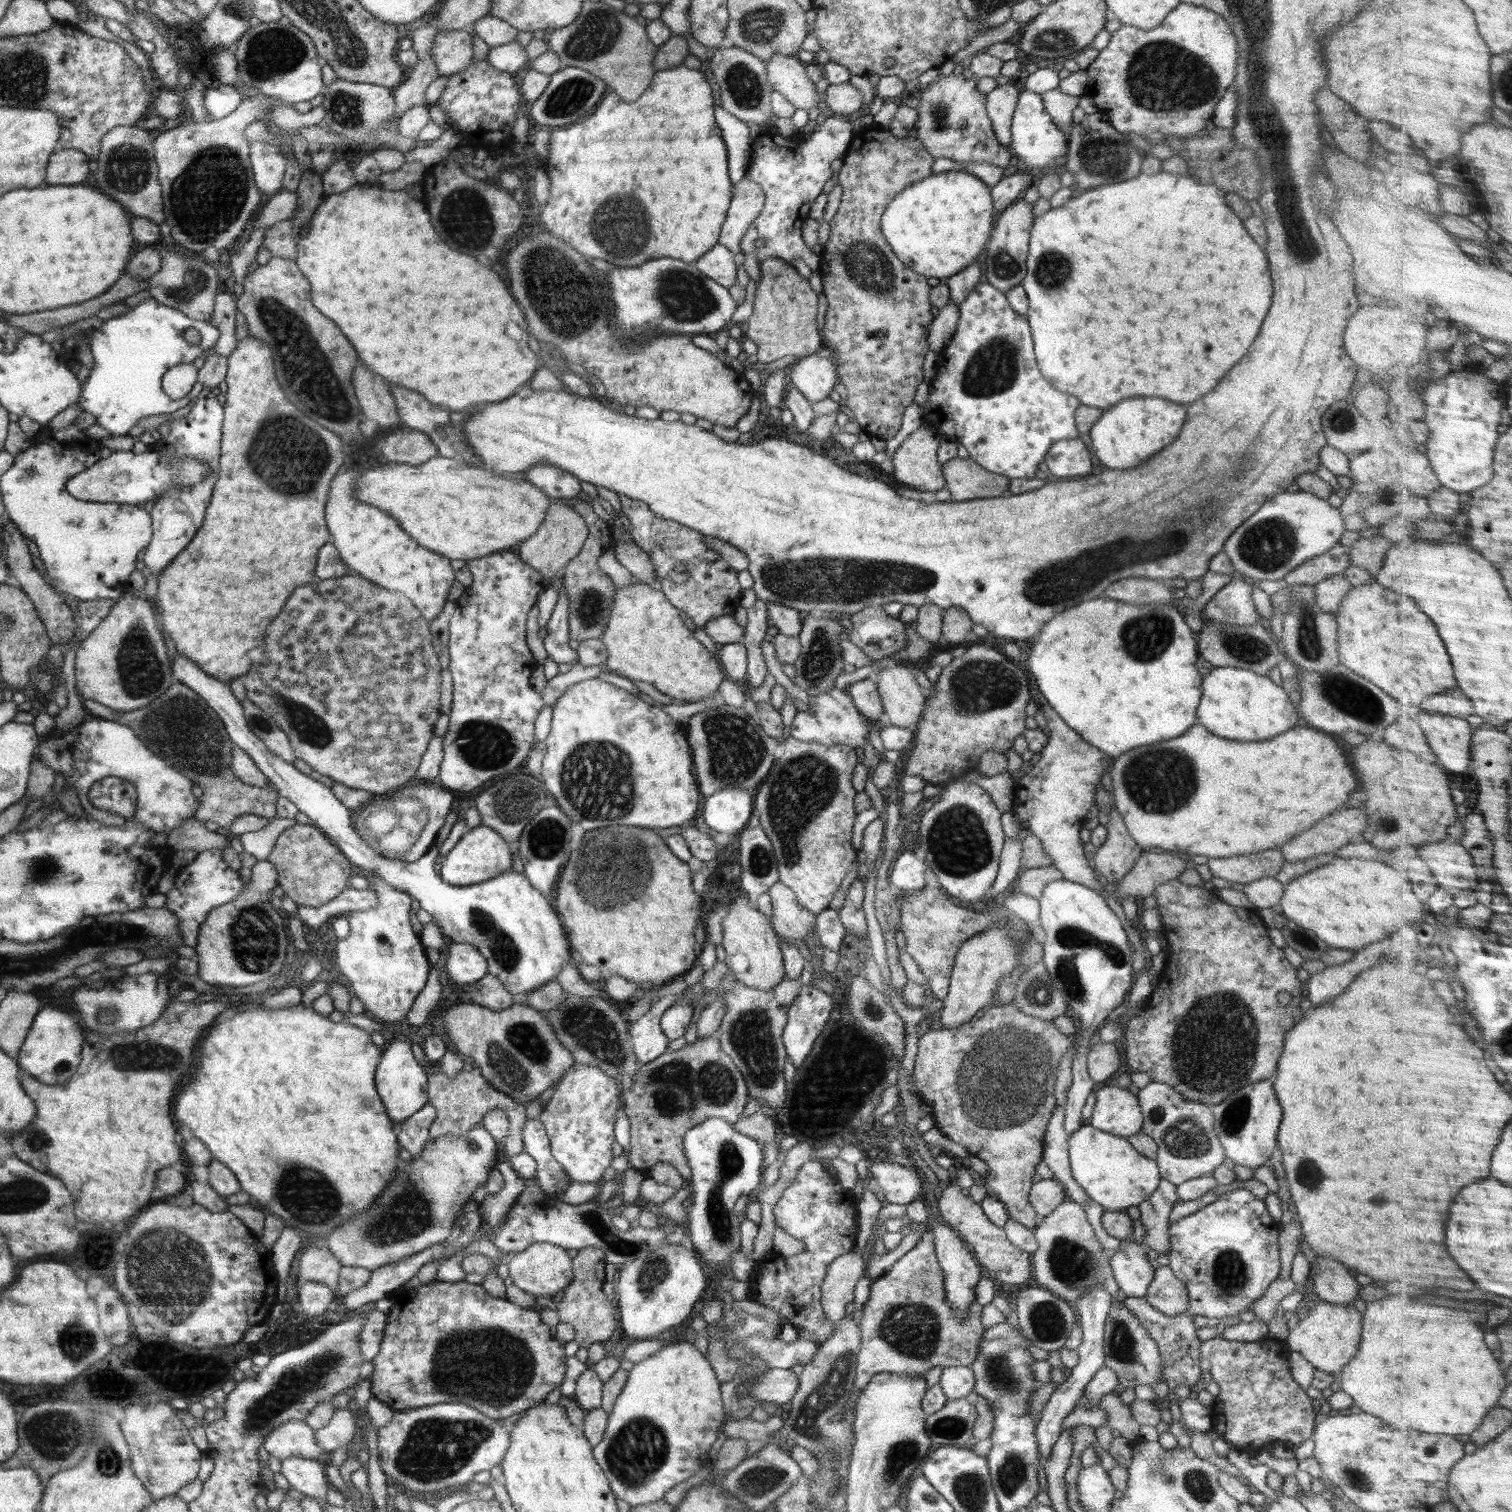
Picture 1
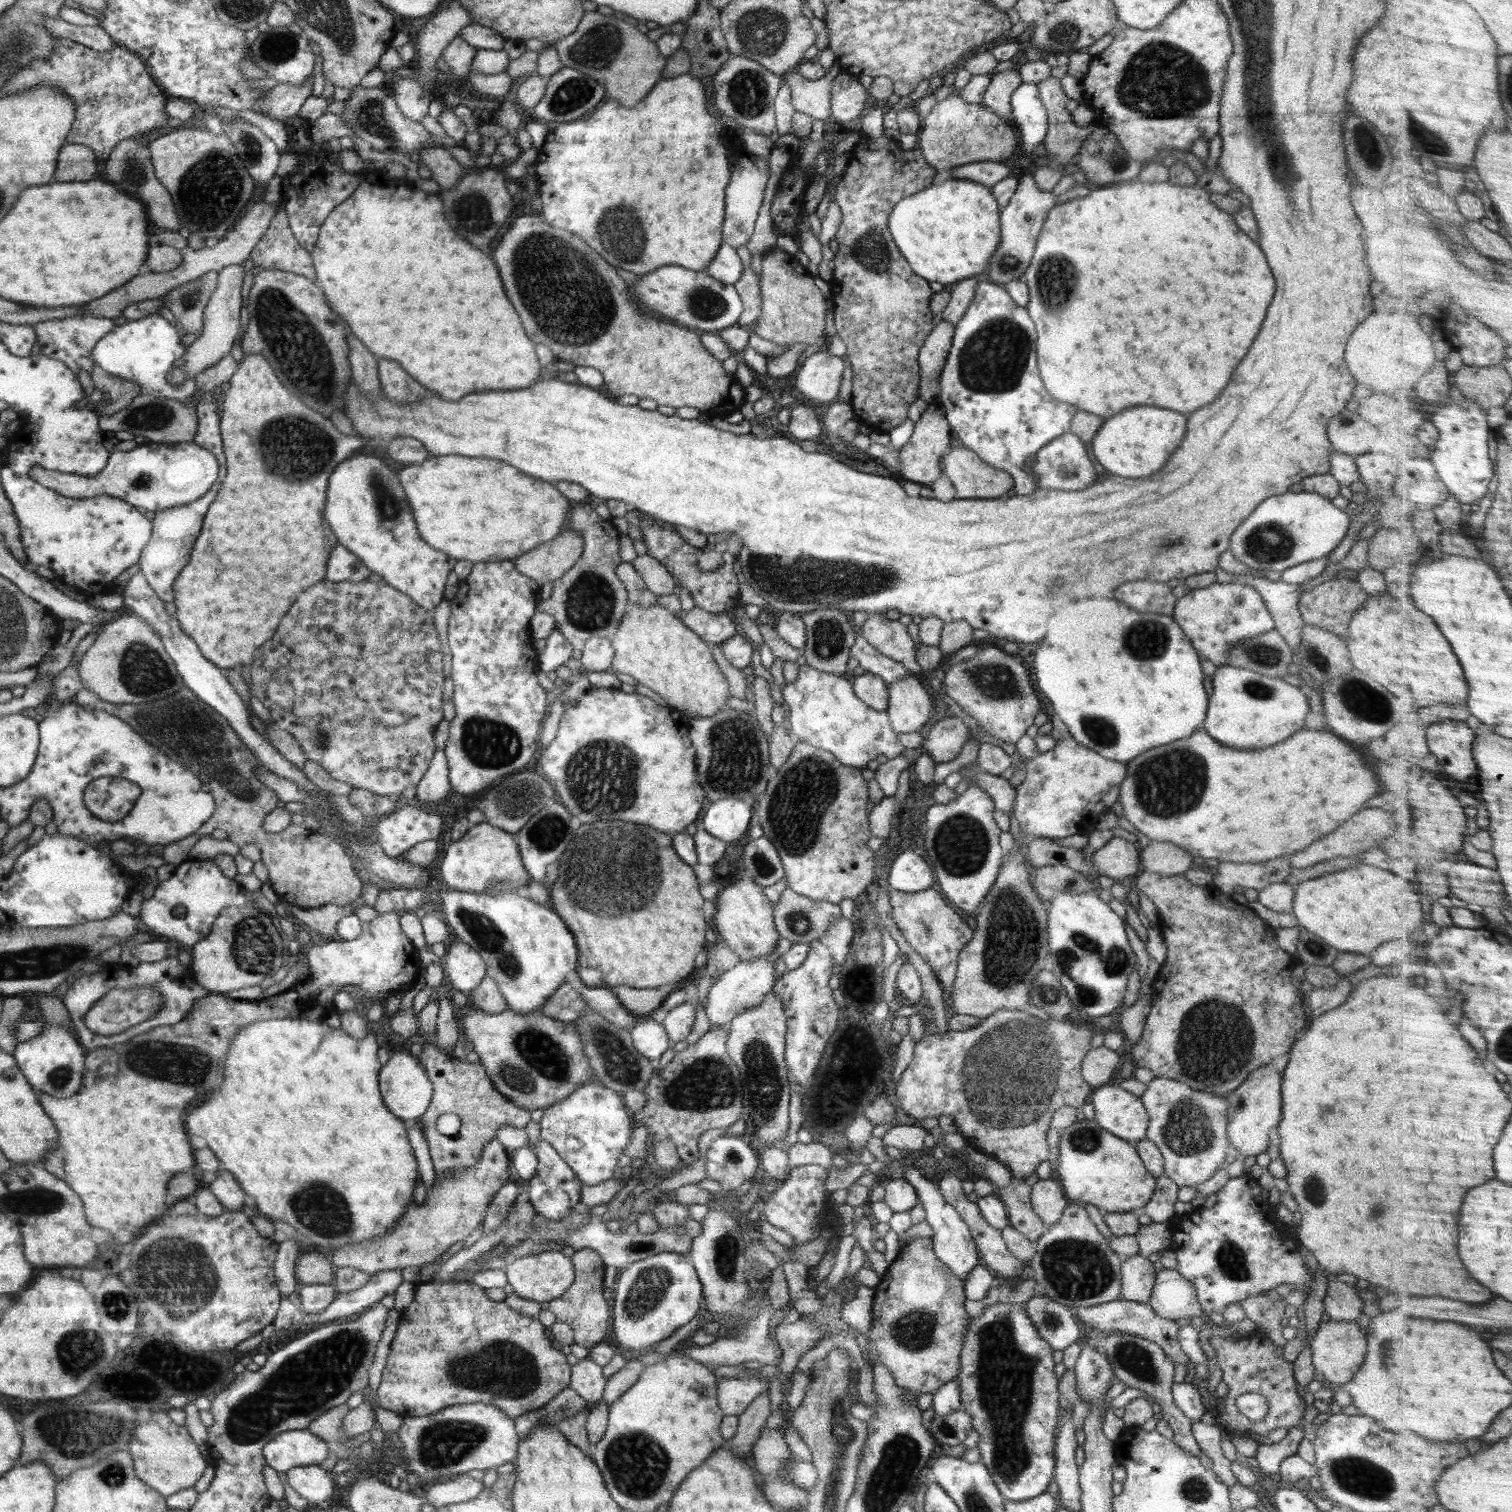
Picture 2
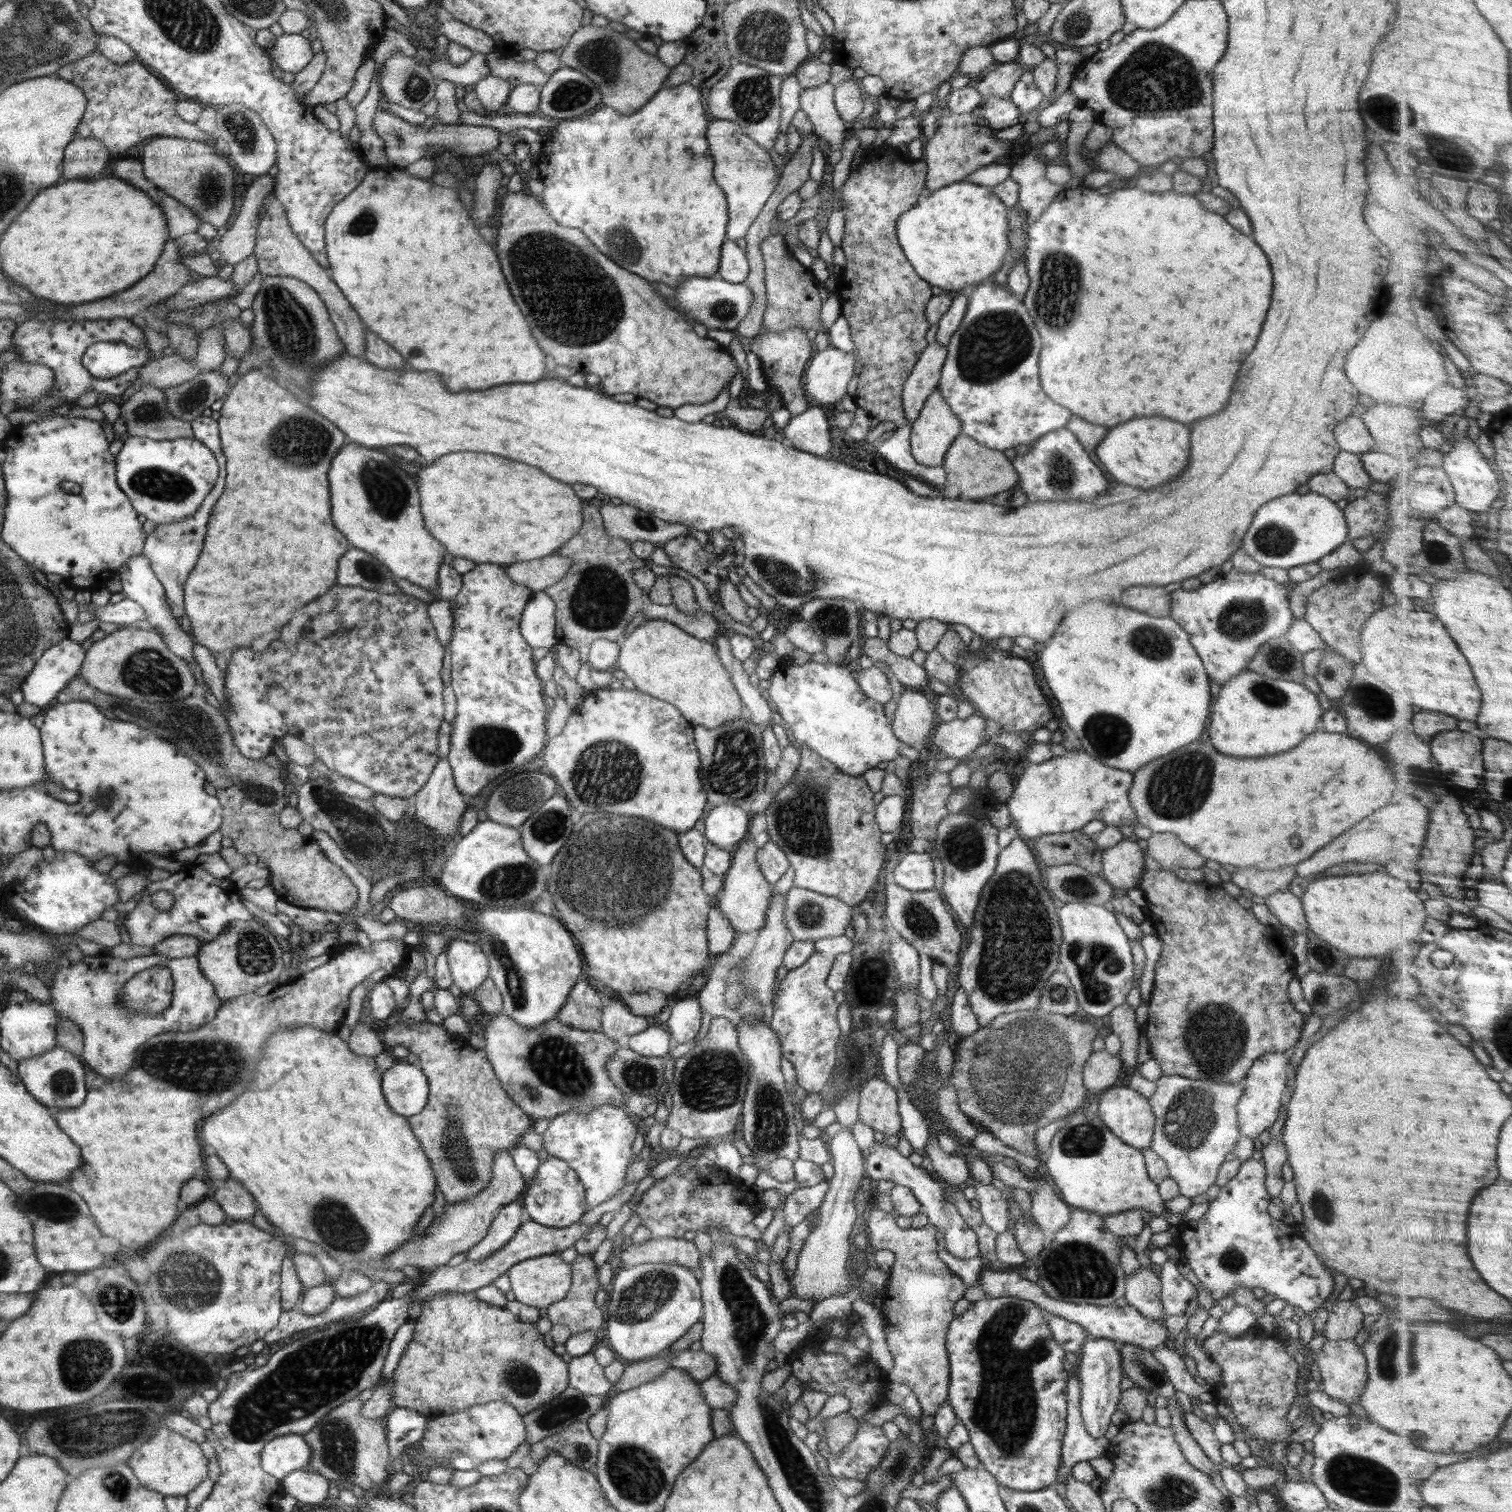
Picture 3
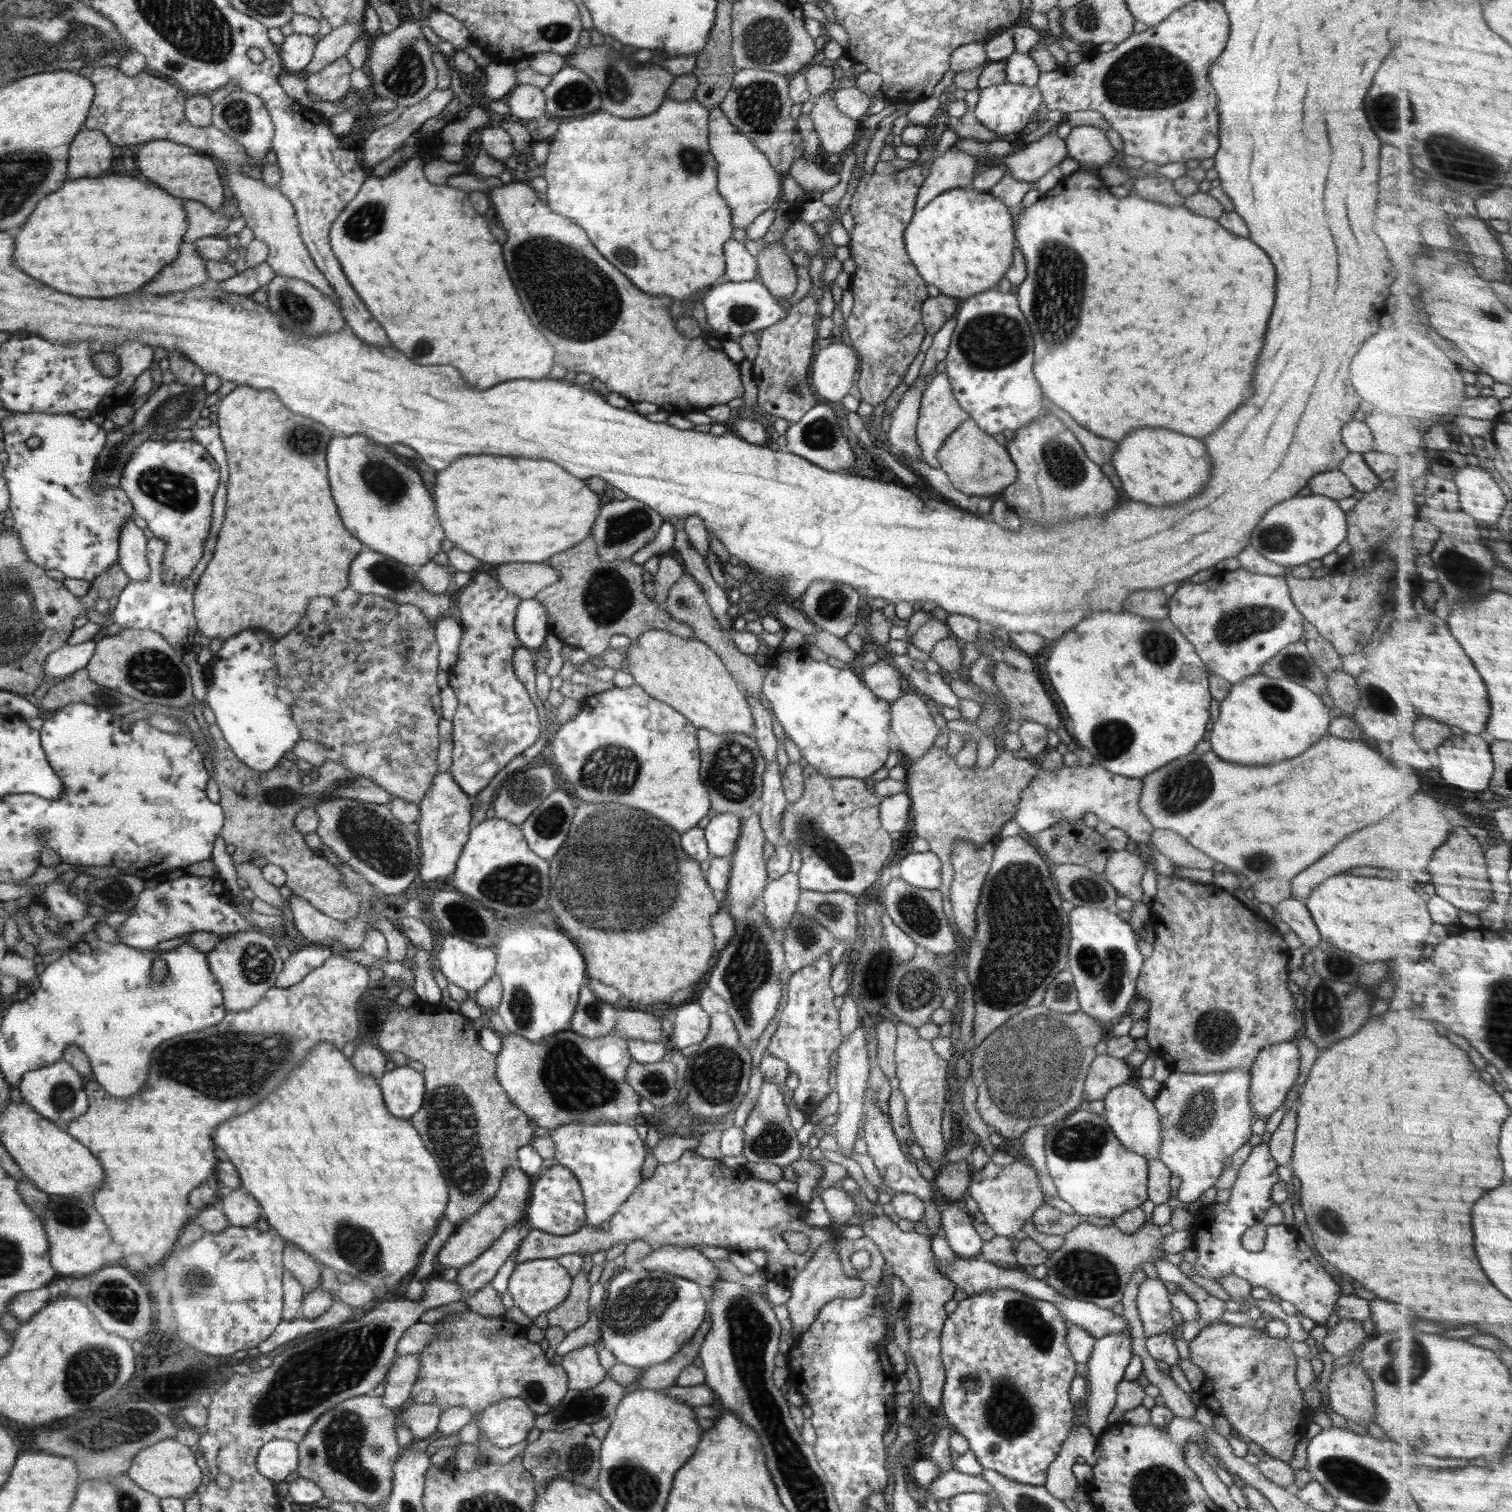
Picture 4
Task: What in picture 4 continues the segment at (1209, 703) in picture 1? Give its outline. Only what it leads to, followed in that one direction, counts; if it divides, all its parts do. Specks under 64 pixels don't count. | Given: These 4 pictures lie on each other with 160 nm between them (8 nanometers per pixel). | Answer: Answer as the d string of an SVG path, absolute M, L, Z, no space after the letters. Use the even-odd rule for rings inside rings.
M1260 672L1231 686L1228 696L1221 702L1218 720L1210 724L1208 740L1212 744L1212 750L1226 762L1244 766L1276 764L1302 754L1306 748L1310 748L1314 742L1327 735L1330 719L1329 708L1324 705L1319 695L1300 683L1286 678L1270 678Z

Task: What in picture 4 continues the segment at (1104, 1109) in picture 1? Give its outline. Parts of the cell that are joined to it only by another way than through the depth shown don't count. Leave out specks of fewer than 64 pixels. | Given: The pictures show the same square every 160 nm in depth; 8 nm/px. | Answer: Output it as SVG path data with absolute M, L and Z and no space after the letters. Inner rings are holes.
M1121 1084L1108 1091L1104 1098L1105 1112L1103 1117L1114 1136L1126 1149L1147 1160L1159 1158L1161 1145L1161 1122L1160 1115L1156 1110L1153 1100L1146 1098L1146 1095L1139 1089L1130 1084Z

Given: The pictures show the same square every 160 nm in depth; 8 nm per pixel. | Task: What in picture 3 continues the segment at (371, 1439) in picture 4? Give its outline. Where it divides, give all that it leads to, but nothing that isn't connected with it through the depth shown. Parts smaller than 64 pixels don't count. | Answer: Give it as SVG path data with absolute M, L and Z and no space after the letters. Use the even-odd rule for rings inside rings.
M358 1397L344 1402L318 1420L303 1438L312 1449L309 1471L339 1486L360 1486L363 1491L372 1493L384 1484L386 1477L391 1477L392 1469L388 1466L389 1446L384 1421L362 1418L362 1405L364 1401Z

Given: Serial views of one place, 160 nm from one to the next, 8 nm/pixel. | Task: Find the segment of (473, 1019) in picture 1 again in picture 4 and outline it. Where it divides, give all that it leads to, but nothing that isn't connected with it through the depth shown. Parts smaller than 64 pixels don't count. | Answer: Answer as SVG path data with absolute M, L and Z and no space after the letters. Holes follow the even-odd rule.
M569 1029L557 1032L540 1042L530 1042L519 1034L503 1036L501 1049L496 1055L498 1082L513 1102L532 1121L535 1127L556 1130L563 1124L592 1124L618 1122L626 1124L640 1114L641 1096L628 1084L626 1069L630 1066L627 1040L618 1034L600 1038L586 1038Z

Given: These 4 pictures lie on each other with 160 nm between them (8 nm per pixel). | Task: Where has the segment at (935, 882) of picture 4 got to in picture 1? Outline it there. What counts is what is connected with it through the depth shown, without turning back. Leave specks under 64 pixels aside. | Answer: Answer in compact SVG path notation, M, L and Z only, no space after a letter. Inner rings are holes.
M902 849L890 868L889 881L896 890L919 891L927 886L924 877L927 867L926 862L919 860L913 851Z

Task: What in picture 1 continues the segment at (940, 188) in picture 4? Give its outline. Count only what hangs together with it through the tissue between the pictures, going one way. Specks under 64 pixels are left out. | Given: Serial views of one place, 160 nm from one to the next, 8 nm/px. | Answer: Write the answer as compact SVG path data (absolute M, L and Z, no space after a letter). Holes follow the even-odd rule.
M951 73L937 77L926 86L918 99L918 120L913 135L934 158L947 158L959 165L990 163L1004 169L1011 158L1009 147L1000 144L986 110L986 95L976 87L978 76L966 79Z

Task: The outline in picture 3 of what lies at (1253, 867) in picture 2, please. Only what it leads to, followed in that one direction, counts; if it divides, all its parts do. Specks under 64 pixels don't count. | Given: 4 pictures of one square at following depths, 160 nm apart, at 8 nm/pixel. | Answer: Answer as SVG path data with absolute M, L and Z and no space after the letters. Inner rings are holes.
M1281 866L1274 870L1258 870L1256 868L1239 868L1232 874L1231 881L1241 889L1249 890L1256 896L1266 898L1280 890L1287 890L1297 876L1295 867Z

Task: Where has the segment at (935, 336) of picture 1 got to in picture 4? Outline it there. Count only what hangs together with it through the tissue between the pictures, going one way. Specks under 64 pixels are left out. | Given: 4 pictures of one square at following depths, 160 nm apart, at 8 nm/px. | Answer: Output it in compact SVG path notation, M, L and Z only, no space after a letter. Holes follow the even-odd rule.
M941 360L936 364L934 372L918 376L918 378L909 385L908 390L900 403L891 413L891 427L886 435L883 435L884 442L888 446L894 447L898 453L906 457L922 457L918 442L916 442L916 427L919 417L919 408L921 405L921 396L931 378L938 373L945 371L946 360Z

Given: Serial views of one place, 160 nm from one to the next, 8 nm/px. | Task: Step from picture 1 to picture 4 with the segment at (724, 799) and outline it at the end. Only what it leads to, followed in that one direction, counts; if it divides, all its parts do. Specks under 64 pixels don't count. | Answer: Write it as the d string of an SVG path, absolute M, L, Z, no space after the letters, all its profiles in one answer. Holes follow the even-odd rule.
M718 813L710 820L703 829L710 856L732 856L740 837L741 821L741 815L734 813Z

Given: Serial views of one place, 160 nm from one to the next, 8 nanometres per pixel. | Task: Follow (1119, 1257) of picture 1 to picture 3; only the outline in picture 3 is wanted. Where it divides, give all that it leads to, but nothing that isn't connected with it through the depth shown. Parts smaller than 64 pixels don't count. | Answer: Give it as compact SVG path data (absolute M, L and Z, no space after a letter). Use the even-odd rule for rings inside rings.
M1154 1268L1140 1269L1128 1276L1125 1282L1125 1296L1128 1305L1133 1306L1145 1317L1152 1320L1165 1320L1161 1301L1161 1280Z

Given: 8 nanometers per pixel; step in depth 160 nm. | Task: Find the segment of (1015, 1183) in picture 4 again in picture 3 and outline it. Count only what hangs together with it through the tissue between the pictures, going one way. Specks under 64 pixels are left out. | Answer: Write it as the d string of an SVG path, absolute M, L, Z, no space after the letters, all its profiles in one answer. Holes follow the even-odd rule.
M976 1181L973 1185L976 1188L976 1201L978 1201L978 1206L980 1206L980 1215L982 1215L983 1221L997 1234L1006 1232L1008 1226L1010 1226L1010 1212L1008 1211L1008 1198L1012 1198L1011 1189L1001 1190L996 1188L996 1186L990 1183L985 1185L984 1183Z

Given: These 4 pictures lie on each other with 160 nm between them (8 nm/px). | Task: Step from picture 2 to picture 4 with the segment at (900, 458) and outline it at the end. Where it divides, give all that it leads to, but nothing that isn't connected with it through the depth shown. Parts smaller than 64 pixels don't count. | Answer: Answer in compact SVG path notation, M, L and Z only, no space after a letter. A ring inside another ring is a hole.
M944 371L934 375L922 393L916 427L916 442L918 442L924 462L932 468L940 469L940 462L937 458L940 448L944 446L946 438L952 434L952 431L956 430L956 427L960 426L968 417L969 414L962 410L953 395L948 375Z

